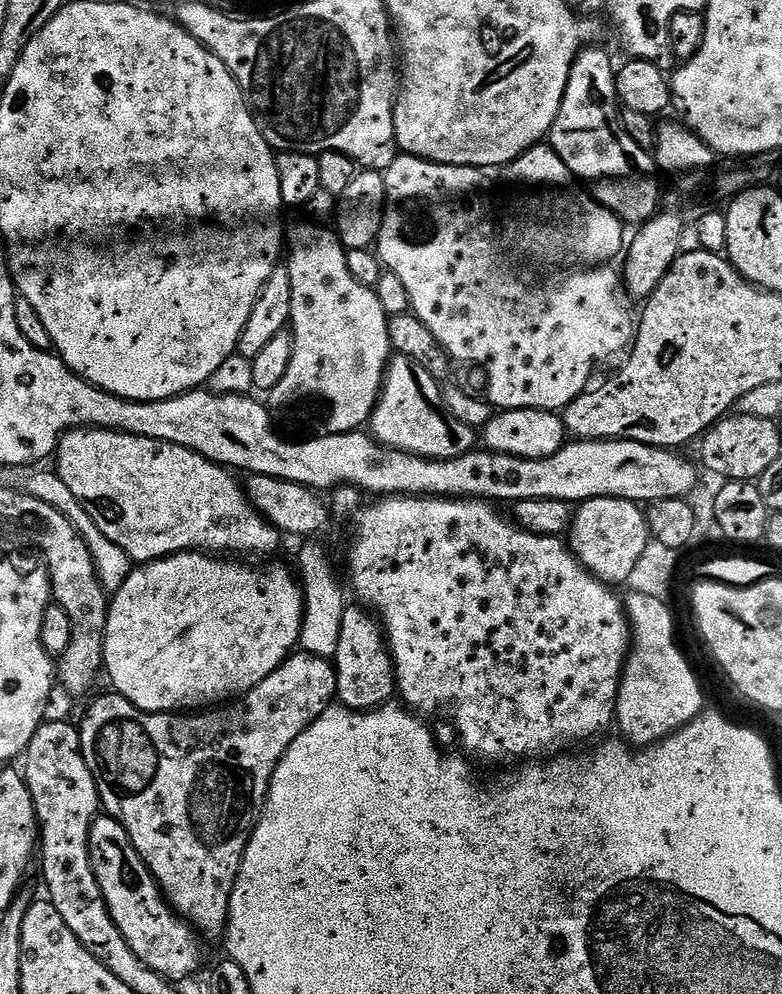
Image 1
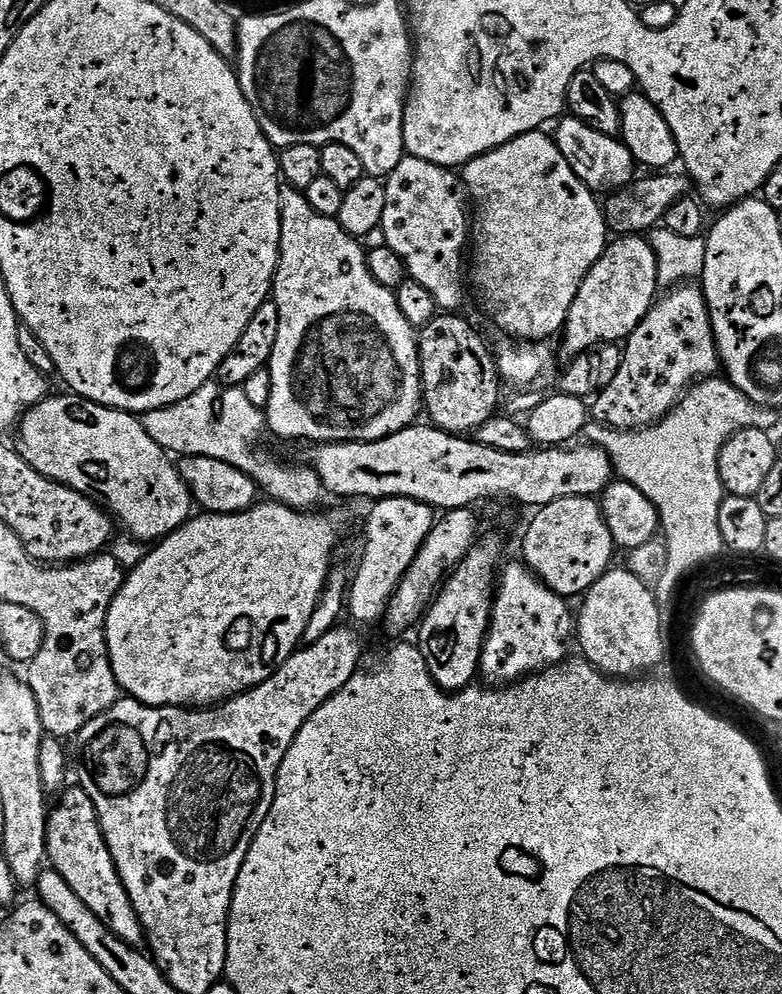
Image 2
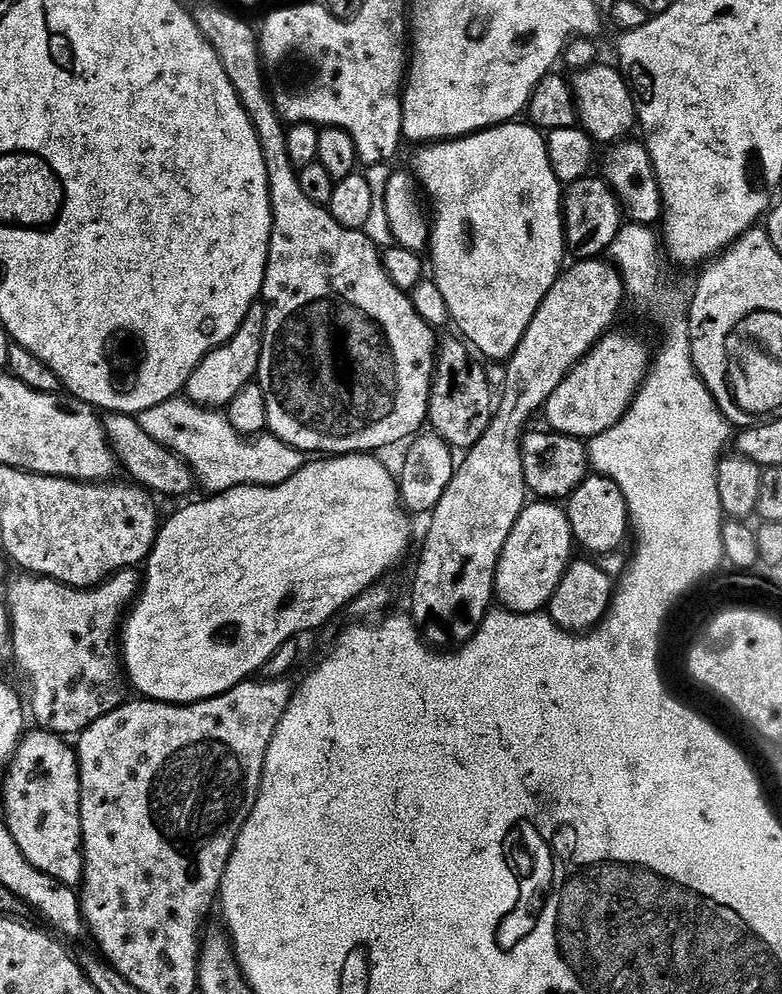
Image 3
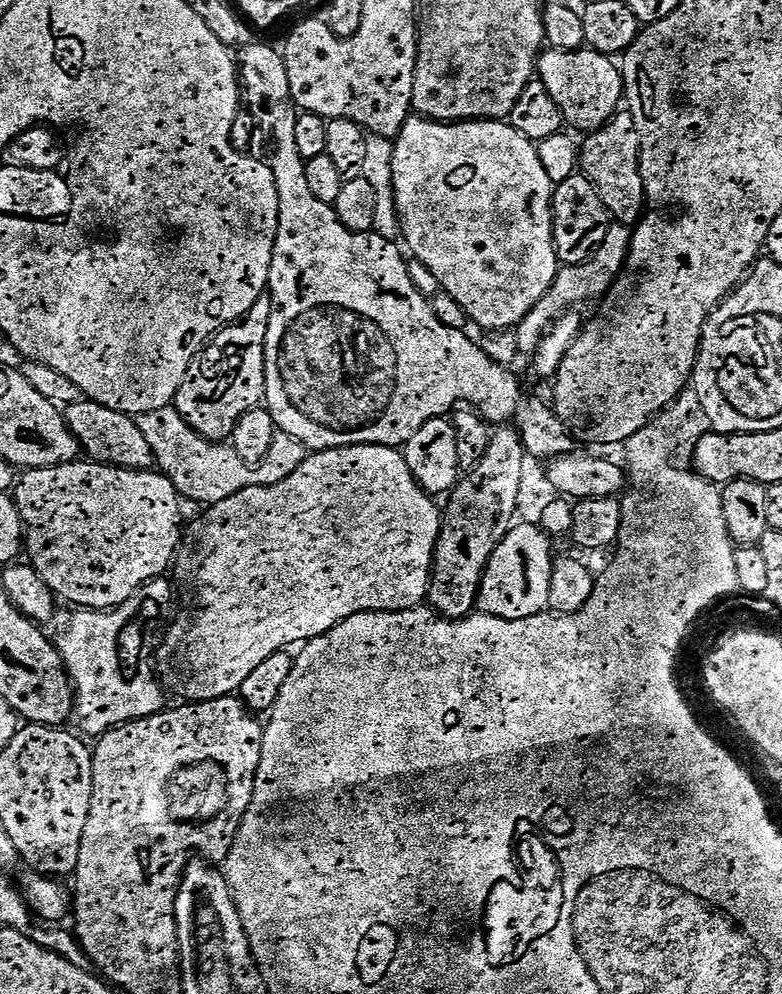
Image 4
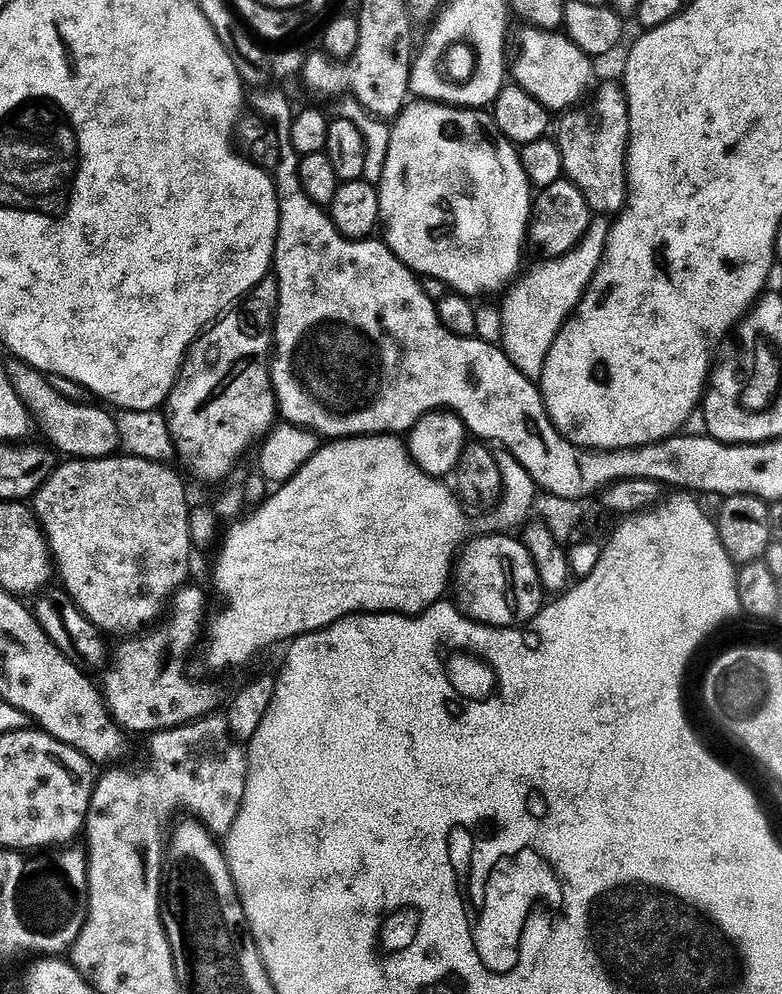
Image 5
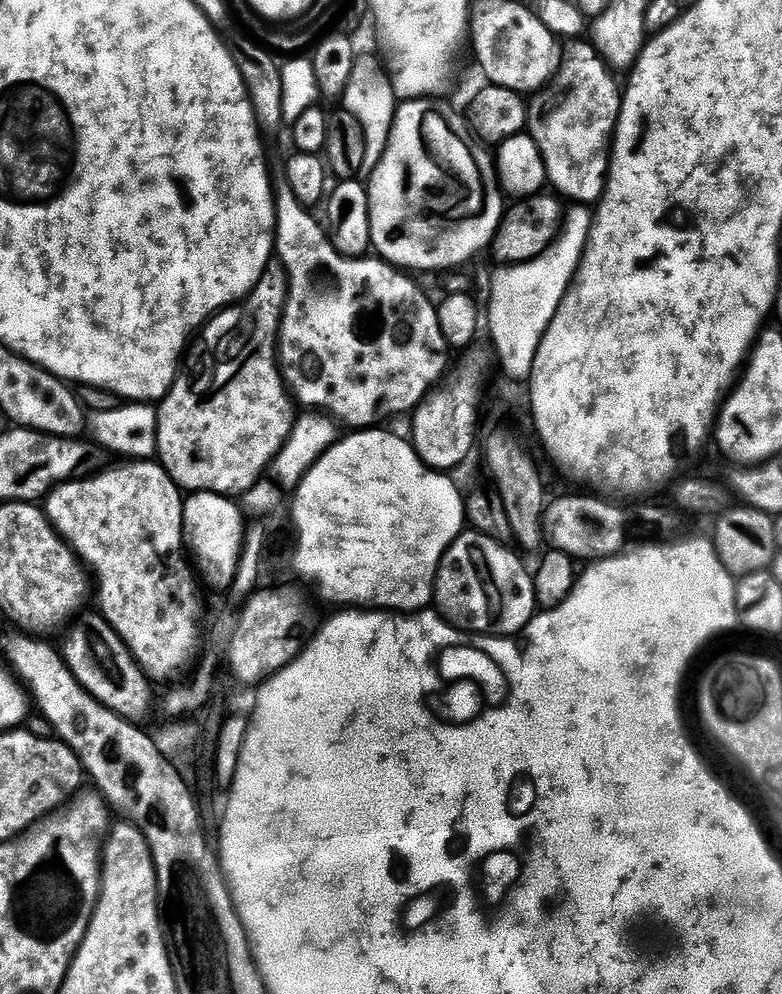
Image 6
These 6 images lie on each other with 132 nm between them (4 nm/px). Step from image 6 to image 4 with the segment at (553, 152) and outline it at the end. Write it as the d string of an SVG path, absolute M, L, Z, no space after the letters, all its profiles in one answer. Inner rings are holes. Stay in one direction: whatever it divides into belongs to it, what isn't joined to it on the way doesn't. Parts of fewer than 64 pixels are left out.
M617 111L604 127L587 133L583 140L579 145L579 171L598 190L613 221L629 226L639 224L646 211L646 201L640 173L640 139L631 112Z

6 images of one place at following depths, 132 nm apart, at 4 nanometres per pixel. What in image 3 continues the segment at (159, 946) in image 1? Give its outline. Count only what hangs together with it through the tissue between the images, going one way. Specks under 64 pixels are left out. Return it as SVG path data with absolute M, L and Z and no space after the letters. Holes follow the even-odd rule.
M47 730L29 731L23 739L23 745L18 749L15 759L11 761L12 773L8 776L8 782L4 786L4 812L3 815L8 821L8 828L14 834L14 840L26 854L26 858L35 868L45 872L47 876L52 876L57 884L67 884L69 886L80 886L84 880L84 804L86 808L86 796L84 800L84 788L80 785L80 760L76 757L76 752L71 748L69 741L65 737L57 736L55 732Z

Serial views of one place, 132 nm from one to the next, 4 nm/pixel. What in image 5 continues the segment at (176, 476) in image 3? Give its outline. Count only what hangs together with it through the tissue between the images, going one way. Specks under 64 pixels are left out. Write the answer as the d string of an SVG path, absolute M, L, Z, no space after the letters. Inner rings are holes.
M8 358L8 361L3 361L2 367L8 372L8 378L18 398L28 409L29 416L52 439L51 447L57 453L81 460L103 460L117 451L120 435L113 413L103 412L100 406L82 406L78 402L70 402L70 398L62 398L55 383L45 373L31 368L22 360Z

